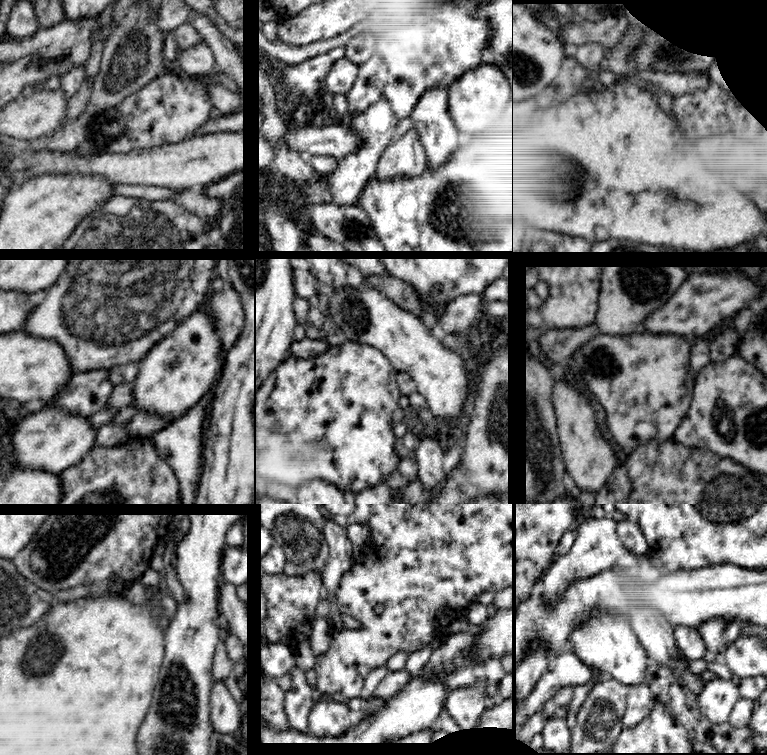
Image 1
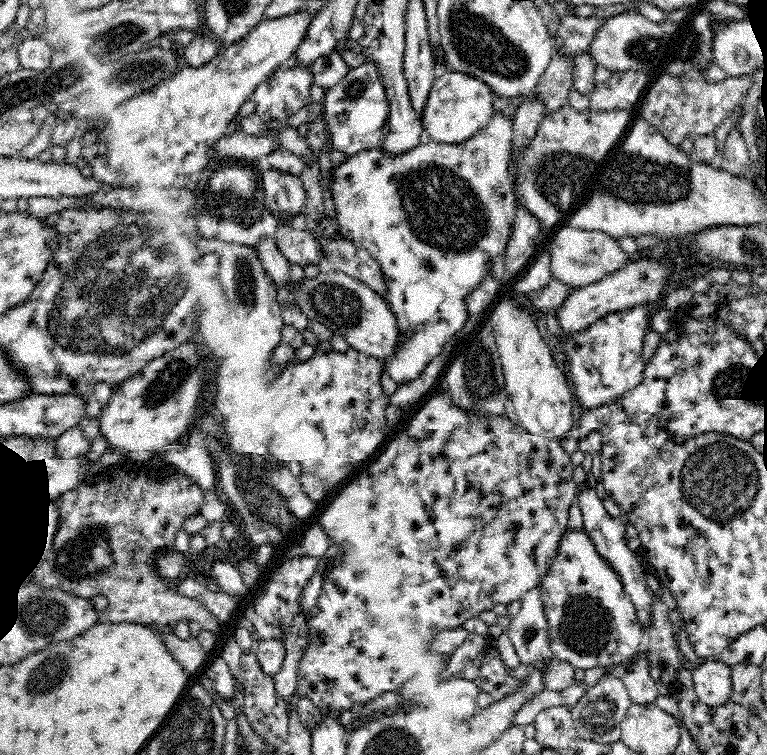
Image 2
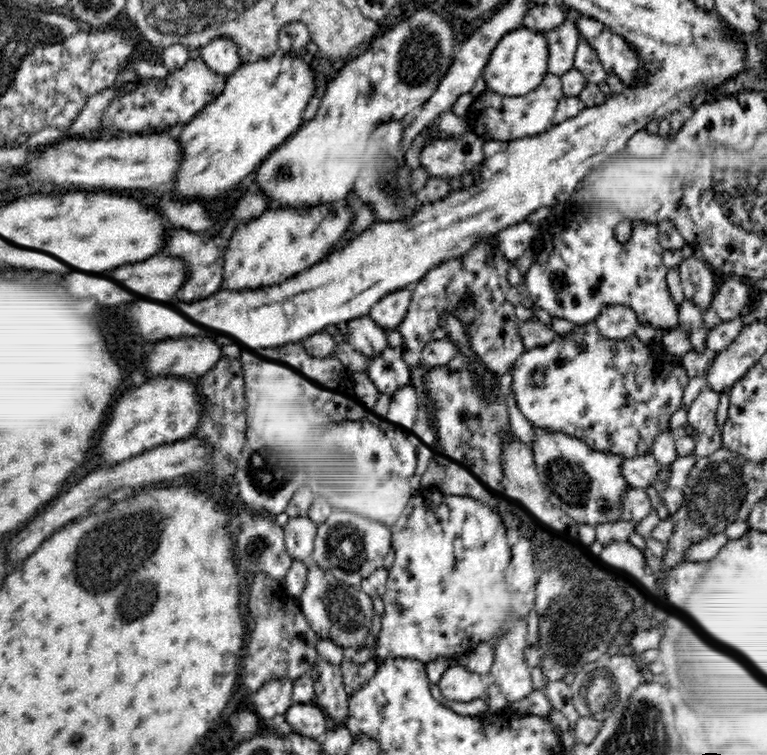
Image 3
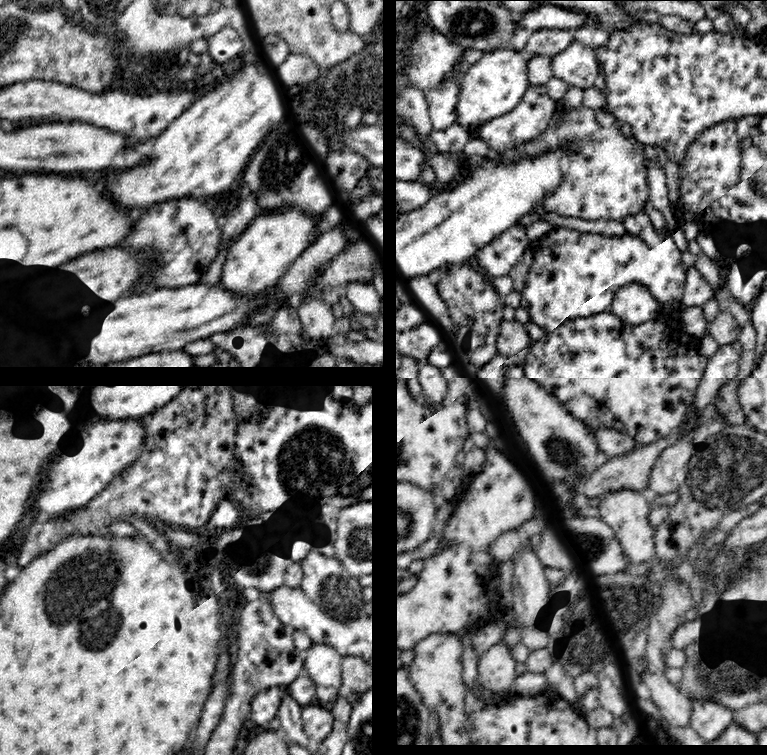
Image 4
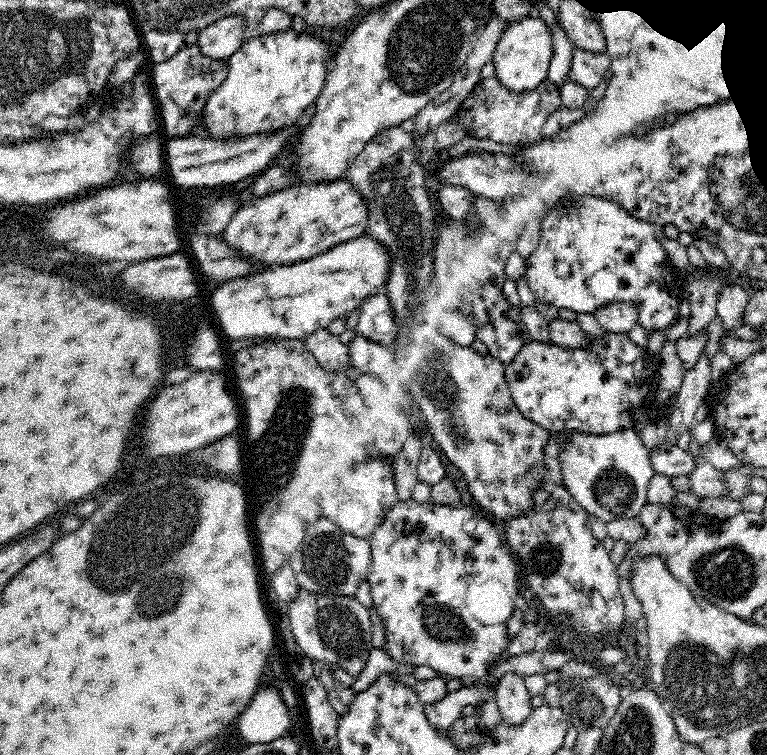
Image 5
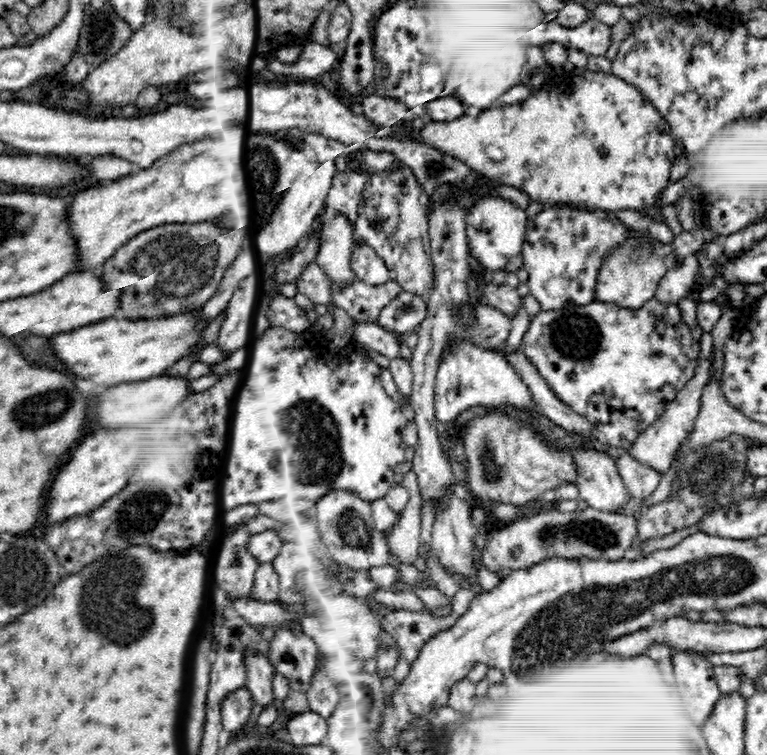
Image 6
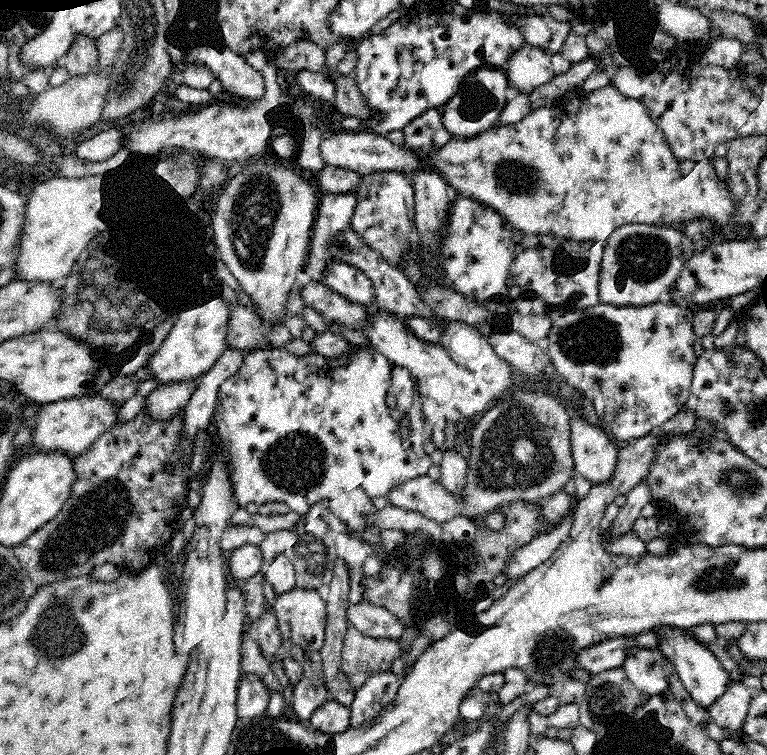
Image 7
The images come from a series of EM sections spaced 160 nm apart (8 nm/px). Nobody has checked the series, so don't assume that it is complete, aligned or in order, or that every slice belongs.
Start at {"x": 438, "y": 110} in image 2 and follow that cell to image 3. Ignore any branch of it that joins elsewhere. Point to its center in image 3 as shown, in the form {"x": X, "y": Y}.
{"x": 518, "y": 64}

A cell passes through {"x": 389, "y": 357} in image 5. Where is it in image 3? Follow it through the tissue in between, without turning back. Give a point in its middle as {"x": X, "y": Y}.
{"x": 362, "y": 333}

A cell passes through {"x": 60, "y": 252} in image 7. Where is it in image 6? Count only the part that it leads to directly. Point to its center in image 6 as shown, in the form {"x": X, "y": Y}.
{"x": 198, "y": 181}

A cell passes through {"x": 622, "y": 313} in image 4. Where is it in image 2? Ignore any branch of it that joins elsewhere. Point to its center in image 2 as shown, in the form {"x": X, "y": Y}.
{"x": 579, "y": 257}

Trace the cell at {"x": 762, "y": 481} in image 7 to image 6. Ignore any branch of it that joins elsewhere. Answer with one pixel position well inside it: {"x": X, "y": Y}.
{"x": 765, "y": 512}

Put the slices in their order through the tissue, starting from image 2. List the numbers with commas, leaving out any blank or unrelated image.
2, 1, 7, 6, 4, 3, 5

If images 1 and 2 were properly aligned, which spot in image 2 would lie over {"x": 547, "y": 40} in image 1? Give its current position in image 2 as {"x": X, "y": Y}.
{"x": 538, "y": 37}

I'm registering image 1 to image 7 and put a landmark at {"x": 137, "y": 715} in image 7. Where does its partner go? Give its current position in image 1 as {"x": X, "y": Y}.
{"x": 118, "y": 736}

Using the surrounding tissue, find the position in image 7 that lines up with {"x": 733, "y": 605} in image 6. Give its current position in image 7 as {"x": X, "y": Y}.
{"x": 742, "y": 607}

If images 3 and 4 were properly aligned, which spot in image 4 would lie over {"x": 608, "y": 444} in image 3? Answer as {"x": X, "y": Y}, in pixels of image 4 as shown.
{"x": 621, "y": 424}

